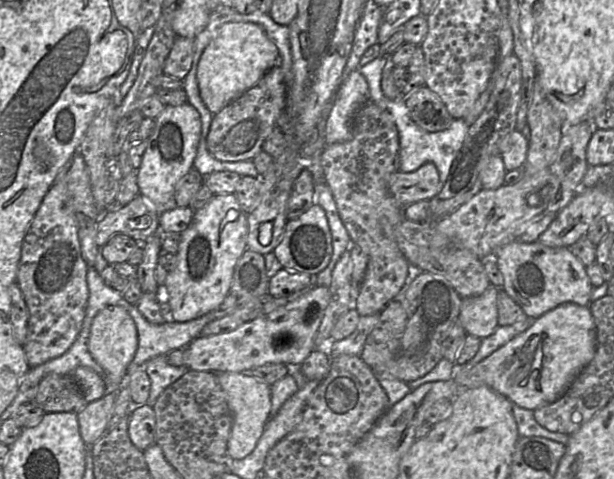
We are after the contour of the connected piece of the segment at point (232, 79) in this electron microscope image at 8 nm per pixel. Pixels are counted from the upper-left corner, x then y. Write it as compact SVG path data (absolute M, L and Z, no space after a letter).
M228 22L204 50L197 70L200 97L213 114L255 86L275 66L279 50L261 26L251 22Z

